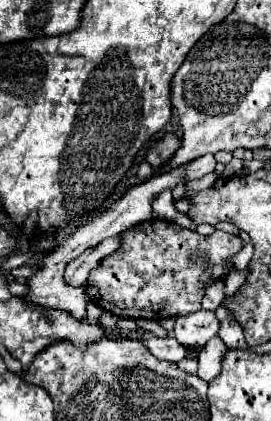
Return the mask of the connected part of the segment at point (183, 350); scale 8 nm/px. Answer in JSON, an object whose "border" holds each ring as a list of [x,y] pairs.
{"border":[[[133,332],[129,336],[139,336],[141,342],[149,348],[149,352],[153,352],[155,358],[161,358],[161,360],[169,360],[169,362],[181,362],[185,358],[193,358],[197,356],[195,350],[179,344],[175,338],[167,336],[167,338],[157,338],[155,334],[145,334],[145,332]]]}

